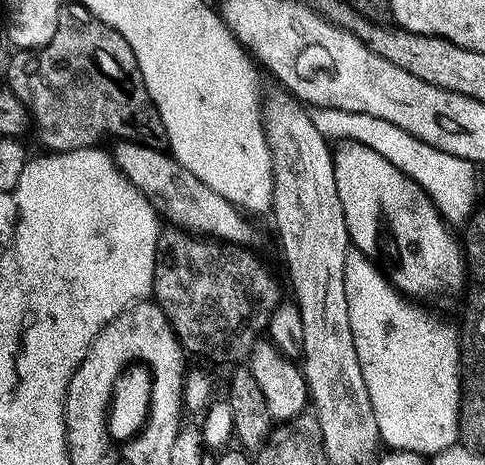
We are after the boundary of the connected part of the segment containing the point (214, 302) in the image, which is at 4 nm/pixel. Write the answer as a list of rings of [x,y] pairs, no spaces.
[[[176,227],[160,232],[151,284],[153,301],[163,309],[188,354],[233,365],[248,360],[253,346],[264,336],[281,294],[270,271],[251,251]]]

